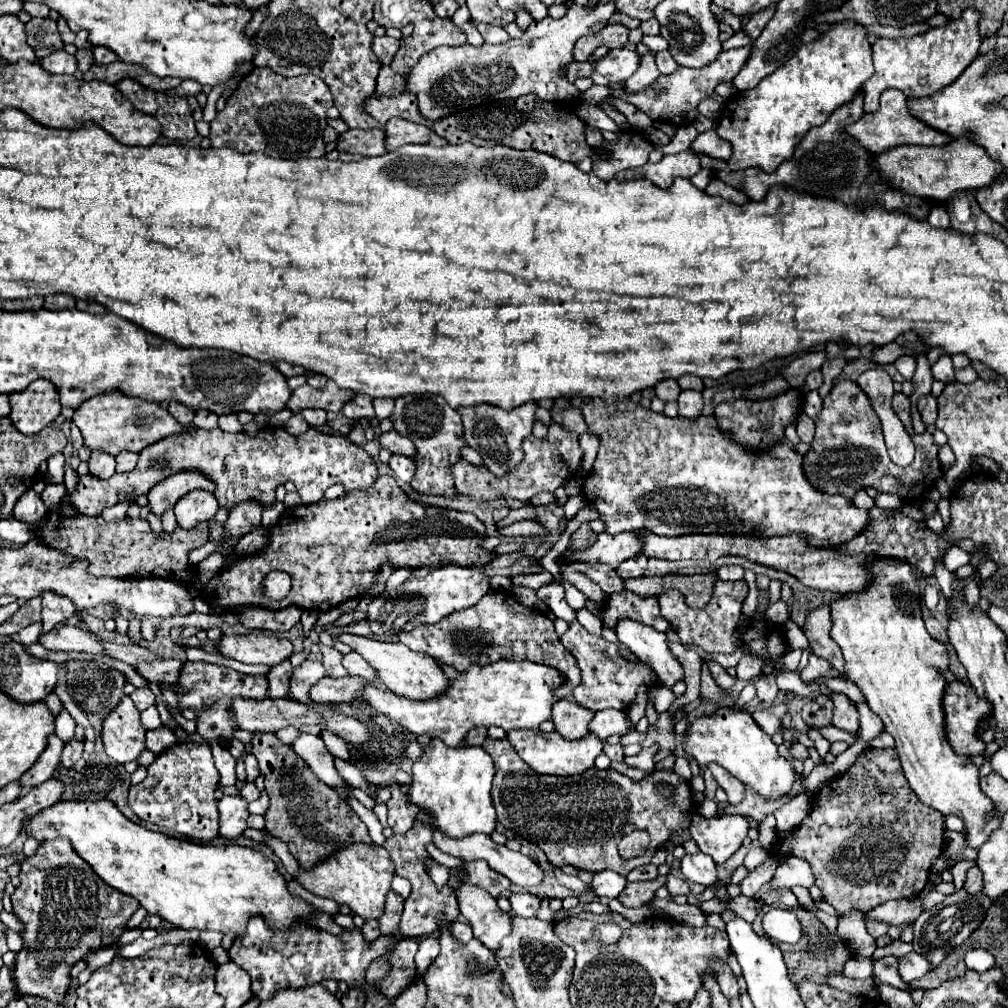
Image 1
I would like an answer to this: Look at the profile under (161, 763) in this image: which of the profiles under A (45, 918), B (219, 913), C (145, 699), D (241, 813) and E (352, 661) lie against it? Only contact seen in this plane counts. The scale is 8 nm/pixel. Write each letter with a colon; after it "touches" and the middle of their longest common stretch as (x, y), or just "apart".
A: apart
B: touches (205, 843)
C: apart
D: touches (218, 820)
E: apart

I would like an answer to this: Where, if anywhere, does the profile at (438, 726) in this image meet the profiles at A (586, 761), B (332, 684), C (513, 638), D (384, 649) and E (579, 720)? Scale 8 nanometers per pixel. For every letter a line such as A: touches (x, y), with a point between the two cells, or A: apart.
A: touches (523, 729)
B: touches (360, 690)
C: touches (519, 661)
D: touches (412, 698)
E: touches (551, 709)

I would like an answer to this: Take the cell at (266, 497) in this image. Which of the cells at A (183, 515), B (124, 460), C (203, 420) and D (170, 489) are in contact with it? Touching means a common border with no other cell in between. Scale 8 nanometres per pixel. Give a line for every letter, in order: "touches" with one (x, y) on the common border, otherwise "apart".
A: touches (216, 499)
B: touches (130, 470)
C: touches (204, 428)
D: touches (186, 470)

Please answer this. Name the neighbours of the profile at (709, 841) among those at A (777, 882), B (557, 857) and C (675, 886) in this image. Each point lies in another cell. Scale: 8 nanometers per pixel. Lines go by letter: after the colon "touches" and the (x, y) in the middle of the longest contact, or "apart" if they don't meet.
A: apart
B: touches (689, 823)
C: apart

